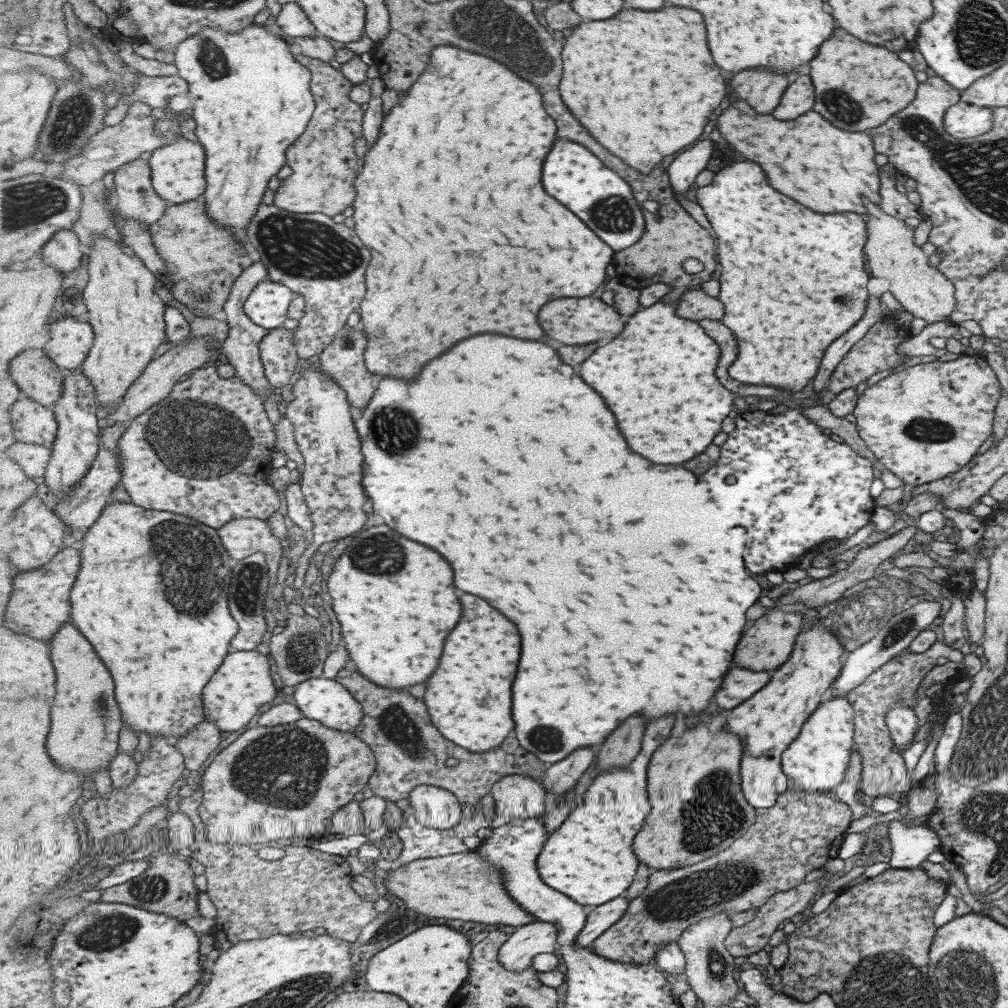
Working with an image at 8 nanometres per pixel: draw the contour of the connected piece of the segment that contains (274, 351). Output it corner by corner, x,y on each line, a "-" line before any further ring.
279,327
264,337
260,345
260,356
263,361
267,379
275,389
292,384
299,368
298,349
291,341
291,331

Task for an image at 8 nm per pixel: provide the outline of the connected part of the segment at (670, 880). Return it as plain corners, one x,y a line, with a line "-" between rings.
795,792
778,796
773,807
758,808
755,815
755,825
745,836
735,840
727,850
719,852
708,860
693,866
685,866
675,870
652,871
648,887
640,897
630,902
625,916
604,932
591,948
599,956
641,966
649,960
656,960
658,950
667,943
677,943
685,928
697,924
703,919
711,918
720,912
743,912
761,907
773,895
790,891
802,884
802,879
811,870
823,868
823,865
839,852
845,830
850,826
852,814
850,808
831,794
819,792

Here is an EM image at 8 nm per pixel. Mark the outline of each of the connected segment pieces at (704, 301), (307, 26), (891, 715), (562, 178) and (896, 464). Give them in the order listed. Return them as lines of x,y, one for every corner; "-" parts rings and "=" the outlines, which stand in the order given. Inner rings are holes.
689,290
680,300
673,302
679,309
679,316
689,320
723,320
725,306
718,298
705,294
702,290
=
295,2
282,6
282,11
276,16
276,24
291,37
312,37
319,34
303,8
=
901,701
891,705
884,714
884,723
888,728
888,733
894,744
901,745
899,752
903,752
910,745
911,739
915,734
917,717
912,709
906,707
=
575,142
555,144
543,168
543,184
547,192
551,192
551,196
567,204
567,208
571,208
593,232
599,232
599,236
607,240
607,244
611,244
615,252
633,246
645,234
645,218
641,206
633,196
631,186
615,170
607,168
595,154
591,154
581,144
-
617,196
623,198
625,204
597,204
597,202
609,202
611,198
=
963,355
951,362
927,362
909,366
875,382
856,397
851,419
859,438
872,452
880,468
886,468
907,486
919,486
949,476
963,468
992,431
1000,385
983,356

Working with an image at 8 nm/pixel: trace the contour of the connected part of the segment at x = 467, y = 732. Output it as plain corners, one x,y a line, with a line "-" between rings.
465,594
463,620
447,638
447,652
439,672
427,680
427,706
443,736
471,752
497,748
515,728
511,718
511,686
521,660
521,634
517,626
479,596

